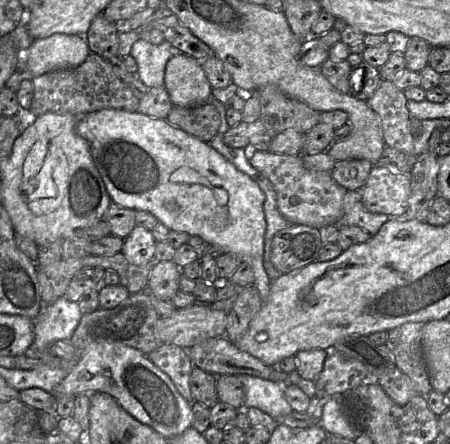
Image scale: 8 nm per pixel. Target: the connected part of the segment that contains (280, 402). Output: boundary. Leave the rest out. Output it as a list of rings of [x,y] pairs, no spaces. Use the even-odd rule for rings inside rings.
[[[240,374],[239,379],[245,392],[245,409],[258,408],[274,419],[293,410],[286,400],[283,385],[248,374]]]

